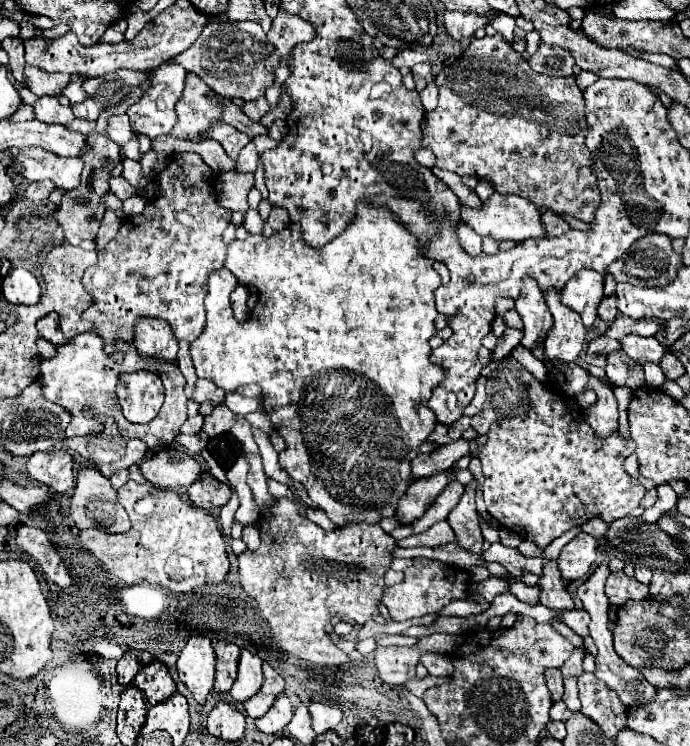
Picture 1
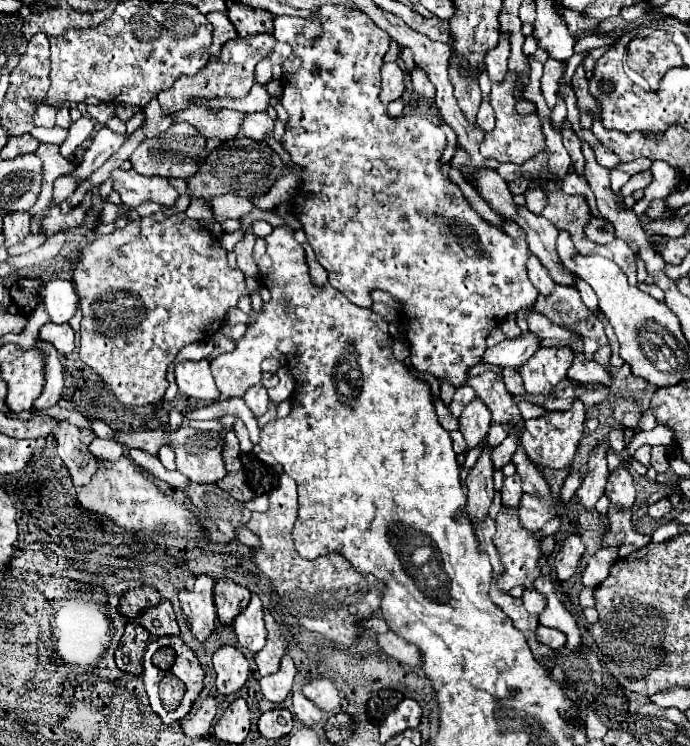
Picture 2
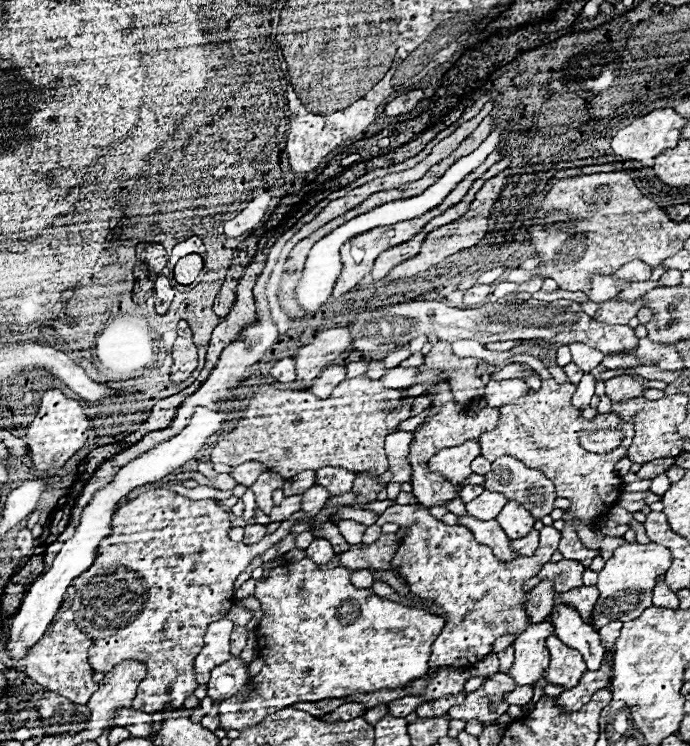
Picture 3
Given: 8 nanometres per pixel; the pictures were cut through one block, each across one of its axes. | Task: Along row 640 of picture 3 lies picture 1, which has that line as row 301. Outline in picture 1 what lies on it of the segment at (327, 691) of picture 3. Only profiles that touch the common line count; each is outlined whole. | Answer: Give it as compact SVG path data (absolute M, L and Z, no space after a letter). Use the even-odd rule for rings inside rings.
M364 202L356 204L356 218L350 222L350 226L322 248L308 246L302 238L300 226L290 224L290 228L276 232L270 238L248 236L248 240L236 240L226 248L226 252L228 254L224 260L224 268L228 268L238 278L238 284L256 286L260 300L246 322L206 322L202 334L190 344L196 376L214 382L224 392L234 392L240 384L250 384L250 382L258 384L262 388L262 408L270 416L272 426L286 442L286 450L280 454L282 470L286 470L290 478L294 478L296 482L302 482L310 500L318 504L334 524L338 526L344 526L348 522L378 524L378 520L384 514L380 512L380 508L374 506L394 506L396 498L400 498L410 484L410 462L400 460L398 456L408 456L408 458L418 456L418 446L428 438L428 434L436 426L436 416L426 408L426 400L430 400L432 388L440 384L444 378L444 370L430 362L432 348L428 346L428 340L436 334L434 318L438 316L434 308L434 290L440 286L440 280L433 268L434 260L426 258L420 252L418 240L406 230L406 226L398 220L398 216L394 216L384 206L376 208ZM352 374L354 378L364 376L374 384L350 384Z

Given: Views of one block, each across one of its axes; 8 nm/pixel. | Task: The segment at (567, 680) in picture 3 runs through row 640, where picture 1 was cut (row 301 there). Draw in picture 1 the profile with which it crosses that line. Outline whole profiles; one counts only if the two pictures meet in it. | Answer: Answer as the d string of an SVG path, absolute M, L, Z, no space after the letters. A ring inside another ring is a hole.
M548 290L544 294L546 304L552 312L554 324L546 336L546 360L564 360L574 362L584 348L584 334L586 328L582 318L572 308L560 302L560 290Z

